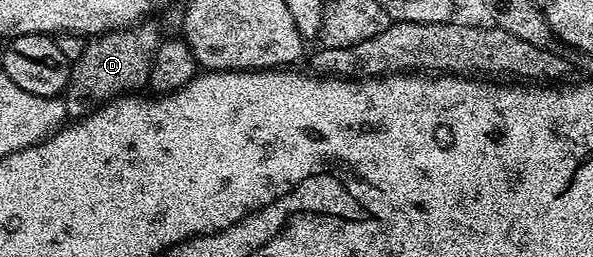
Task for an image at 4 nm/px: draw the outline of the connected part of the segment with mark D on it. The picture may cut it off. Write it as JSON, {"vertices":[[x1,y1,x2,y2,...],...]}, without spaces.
{"vertices":[[141,21,118,31,106,31,87,40,81,59,72,63,68,90,63,94,69,116,83,117,121,95,148,87,152,60,162,42,159,25,148,22,152,21]]}

